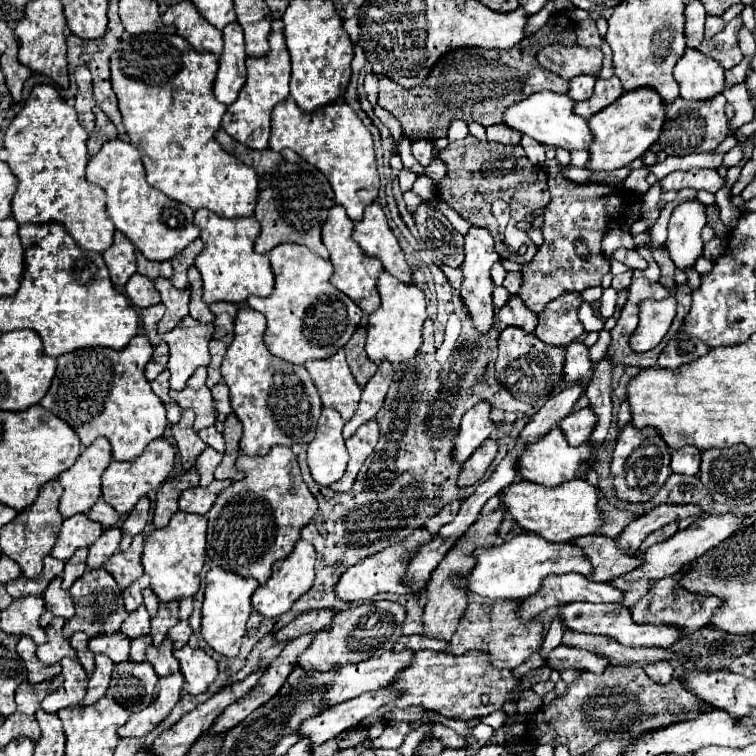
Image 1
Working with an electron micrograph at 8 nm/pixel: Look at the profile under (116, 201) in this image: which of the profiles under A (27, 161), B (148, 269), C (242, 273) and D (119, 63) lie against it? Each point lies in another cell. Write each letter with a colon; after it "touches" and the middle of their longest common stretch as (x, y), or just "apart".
A: touches (104, 193)
B: touches (146, 257)
C: touches (196, 225)
D: touches (154, 186)

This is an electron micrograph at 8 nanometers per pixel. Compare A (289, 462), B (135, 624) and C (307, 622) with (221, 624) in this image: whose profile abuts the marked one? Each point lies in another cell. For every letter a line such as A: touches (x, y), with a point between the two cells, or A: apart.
A: touches (238, 573)
B: apart
C: apart

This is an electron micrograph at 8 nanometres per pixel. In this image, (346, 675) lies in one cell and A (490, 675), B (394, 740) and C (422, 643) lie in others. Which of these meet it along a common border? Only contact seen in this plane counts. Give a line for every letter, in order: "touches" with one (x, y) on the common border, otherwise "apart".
A: touches (403, 669)
B: apart
C: touches (405, 649)

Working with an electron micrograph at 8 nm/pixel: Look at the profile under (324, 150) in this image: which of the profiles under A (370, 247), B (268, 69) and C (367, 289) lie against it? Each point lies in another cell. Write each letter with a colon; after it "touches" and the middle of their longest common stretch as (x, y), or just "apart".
A: touches (364, 210)
B: touches (271, 117)
C: touches (346, 212)

